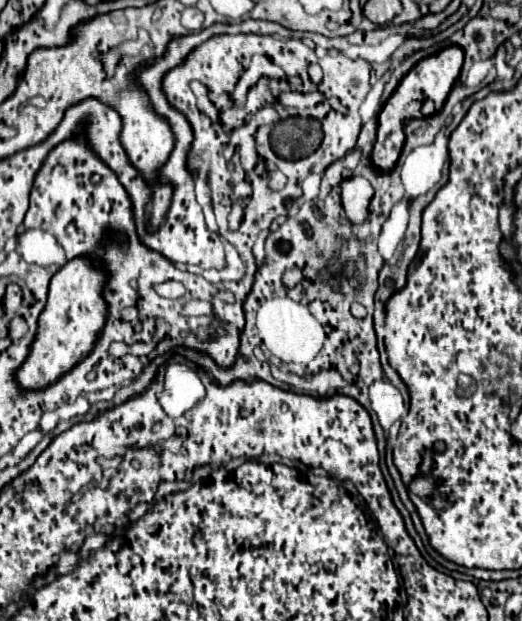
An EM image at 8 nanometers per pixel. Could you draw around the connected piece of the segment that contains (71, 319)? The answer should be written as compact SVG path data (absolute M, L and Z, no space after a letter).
M94 256L68 260L50 280L48 300L38 316L38 330L24 364L16 370L20 390L44 390L80 364L92 350L108 320L104 288L110 280L106 262Z

